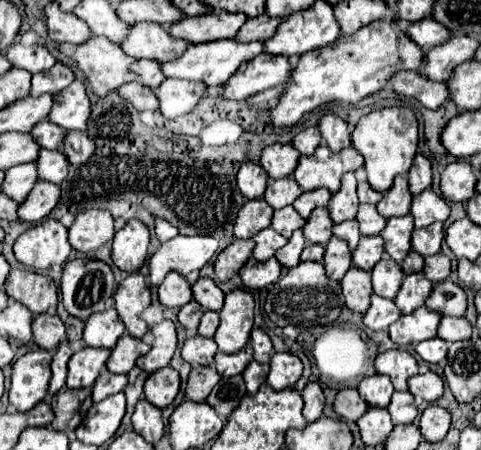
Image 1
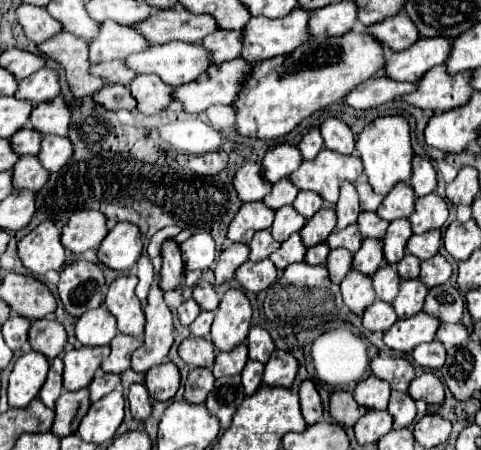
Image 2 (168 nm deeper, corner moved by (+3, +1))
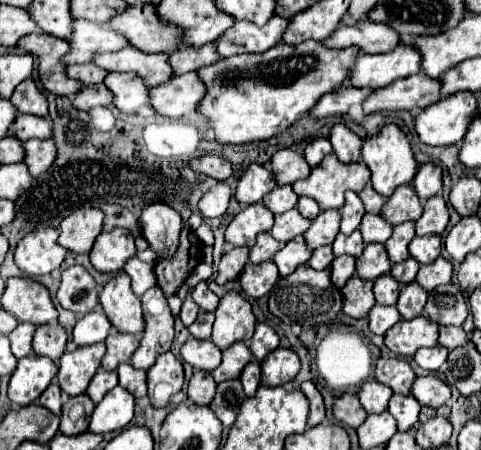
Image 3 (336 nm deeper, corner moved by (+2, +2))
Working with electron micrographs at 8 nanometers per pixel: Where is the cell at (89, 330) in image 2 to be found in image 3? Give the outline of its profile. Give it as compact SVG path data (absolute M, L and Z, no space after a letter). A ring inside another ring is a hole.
M93 310L85 316L81 316L73 328L73 342L77 346L89 346L97 342L105 342L109 336L111 322L105 316L103 310Z

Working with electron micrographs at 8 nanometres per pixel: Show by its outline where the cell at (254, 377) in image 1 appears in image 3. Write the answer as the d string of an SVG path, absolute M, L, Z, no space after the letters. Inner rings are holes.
M251 360L251 362L245 366L245 370L241 372L239 380L241 380L241 384L243 384L245 394L247 394L247 396L253 396L253 394L257 392L259 384L261 384L261 364L259 364L257 360Z

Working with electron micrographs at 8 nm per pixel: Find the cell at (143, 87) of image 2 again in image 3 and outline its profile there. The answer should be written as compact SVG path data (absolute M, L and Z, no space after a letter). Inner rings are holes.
M111 72L105 86L115 94L115 106L125 114L135 114L141 106L149 106L149 86L137 74Z

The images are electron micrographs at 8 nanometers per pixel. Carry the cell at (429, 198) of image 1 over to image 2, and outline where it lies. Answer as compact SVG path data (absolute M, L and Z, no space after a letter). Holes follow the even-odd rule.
M428 193L416 199L416 211L410 217L412 233L426 233L430 229L440 229L448 219L448 207L442 197Z

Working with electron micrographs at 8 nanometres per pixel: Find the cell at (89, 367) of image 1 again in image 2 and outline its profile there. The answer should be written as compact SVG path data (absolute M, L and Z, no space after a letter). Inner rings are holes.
M76 347L64 353L64 389L78 391L90 385L100 363L110 355L110 347Z

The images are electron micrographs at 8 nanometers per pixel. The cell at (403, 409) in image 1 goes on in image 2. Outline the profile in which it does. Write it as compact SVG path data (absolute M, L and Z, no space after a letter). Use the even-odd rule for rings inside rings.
M392 391L390 395L390 405L388 405L388 413L394 419L394 429L404 429L410 427L414 423L416 417L416 405L414 399L408 393L400 393L400 391Z

